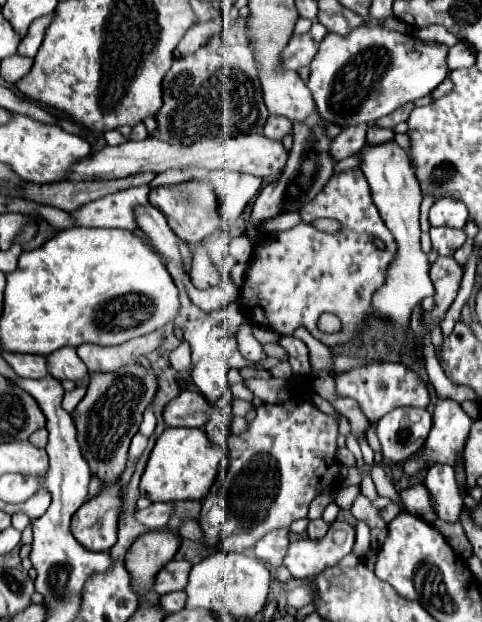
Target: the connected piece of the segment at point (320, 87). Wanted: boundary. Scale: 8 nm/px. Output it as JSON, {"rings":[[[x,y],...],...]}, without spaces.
{"rings":[[[363,26],[355,28],[351,36],[335,36],[329,32],[321,42],[319,50],[315,54],[315,60],[311,60],[311,76],[307,80],[307,86],[313,94],[317,112],[323,116],[325,122],[333,122],[339,126],[351,126],[351,124],[373,124],[375,120],[391,114],[405,102],[413,102],[417,98],[429,96],[449,74],[447,66],[447,52],[449,48],[445,44],[437,42],[423,42],[417,36],[401,34],[395,30],[389,30],[385,26]]]}

